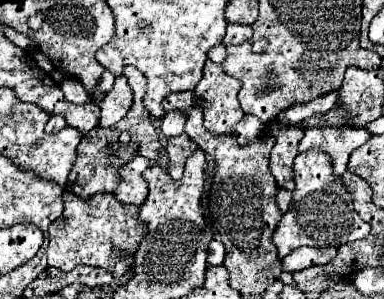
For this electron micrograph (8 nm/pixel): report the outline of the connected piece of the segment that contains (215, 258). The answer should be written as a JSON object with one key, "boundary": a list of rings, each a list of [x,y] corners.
{"boundary":[[[216,233],[208,245],[208,265],[222,265],[224,261],[224,245],[220,241],[220,235]]]}

